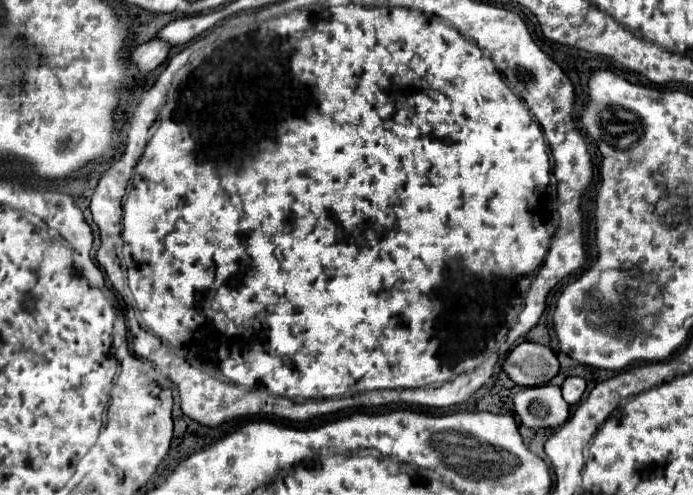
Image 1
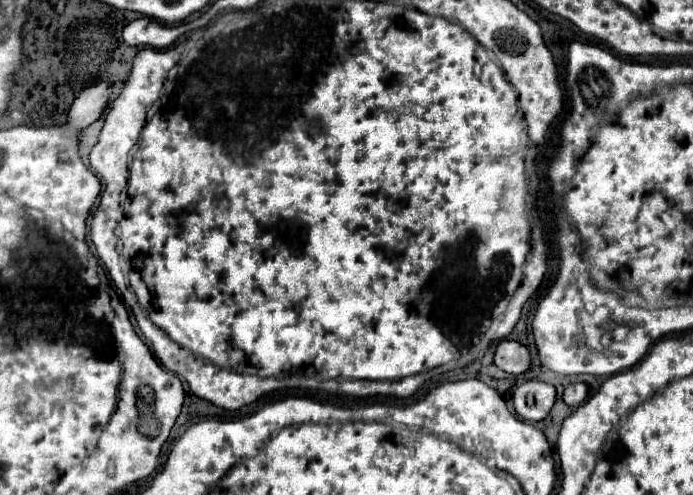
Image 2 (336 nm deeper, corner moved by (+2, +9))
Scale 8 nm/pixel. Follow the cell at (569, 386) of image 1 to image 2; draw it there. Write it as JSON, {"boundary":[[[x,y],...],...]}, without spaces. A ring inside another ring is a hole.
{"boundary":[[[570,383],[570,385],[566,385],[564,395],[562,395],[564,403],[570,405],[570,407],[580,405],[586,399],[586,391],[588,391],[588,387],[584,383]]]}

